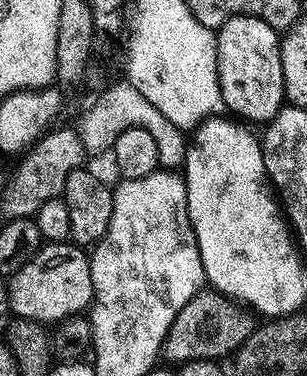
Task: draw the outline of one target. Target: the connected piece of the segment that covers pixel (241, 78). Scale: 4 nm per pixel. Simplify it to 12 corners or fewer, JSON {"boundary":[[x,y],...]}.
{"boundary":[[257,17],[216,33],[223,108],[267,123],[285,108],[281,40]]}

